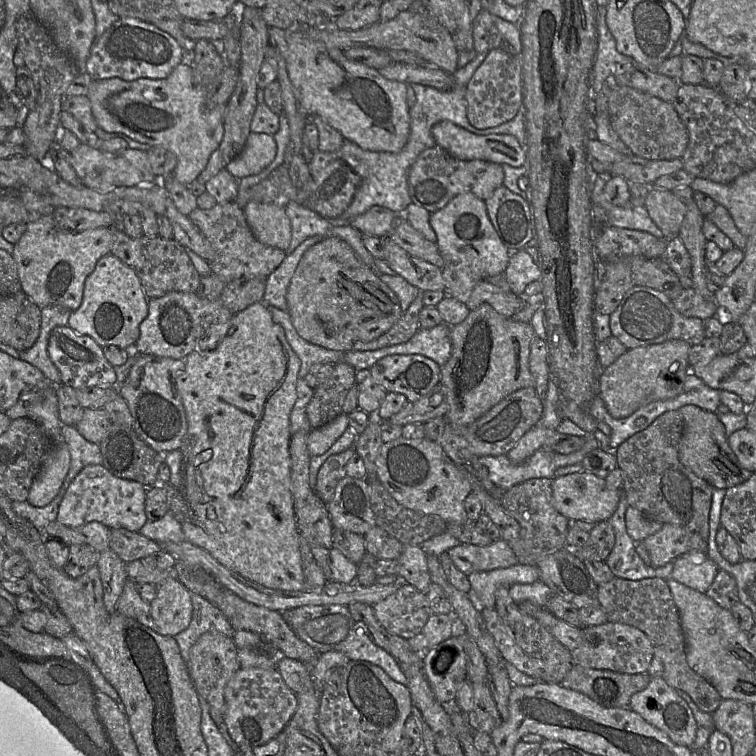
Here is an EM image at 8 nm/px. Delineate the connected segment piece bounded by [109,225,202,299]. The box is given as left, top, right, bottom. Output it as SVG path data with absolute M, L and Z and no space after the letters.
M118 225L109 228L112 231L110 254L119 258L136 272L148 299L161 297L171 291L196 292L202 276L194 267L185 247L174 238L164 239L160 236L150 238L144 235L132 238Z

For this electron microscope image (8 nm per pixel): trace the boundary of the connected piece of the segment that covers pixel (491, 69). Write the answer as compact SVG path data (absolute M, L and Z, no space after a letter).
M500 47L491 50L468 82L465 98L467 118L474 128L492 128L512 120L523 106L521 56Z

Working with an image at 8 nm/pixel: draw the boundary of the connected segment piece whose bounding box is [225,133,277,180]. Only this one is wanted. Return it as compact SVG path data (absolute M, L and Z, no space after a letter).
M251 133L242 152L225 168L233 177L240 180L262 172L274 160L277 144L273 135Z

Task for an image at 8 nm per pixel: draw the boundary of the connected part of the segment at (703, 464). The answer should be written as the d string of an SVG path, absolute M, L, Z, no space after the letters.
M686 405L679 409L683 419L683 432L679 442L680 462L713 488L728 489L745 482L752 472L739 463L728 443L728 435L718 414L698 406Z

